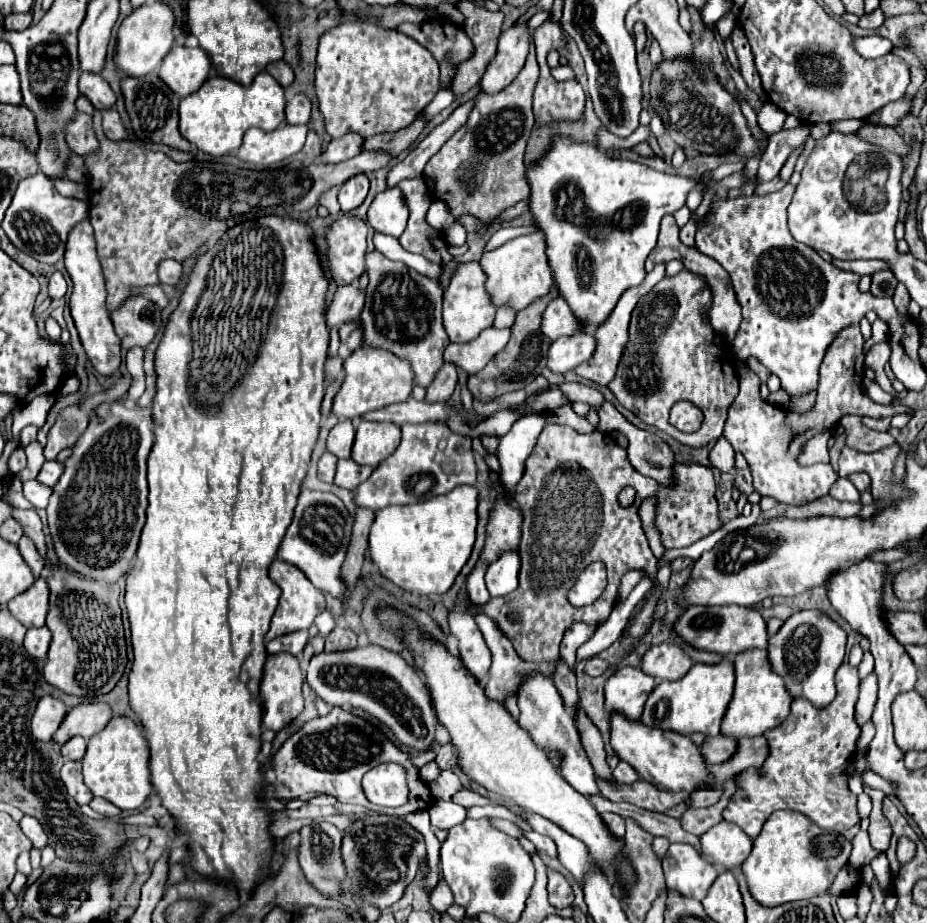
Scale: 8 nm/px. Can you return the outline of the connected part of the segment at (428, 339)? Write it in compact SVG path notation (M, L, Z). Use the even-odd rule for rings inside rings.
M378 250L366 254L366 272L370 284L366 288L366 304L358 318L364 344L384 348L412 364L414 382L428 388L436 370L444 364L442 352L448 336L442 324L442 286L440 280L422 276L402 262L388 260Z

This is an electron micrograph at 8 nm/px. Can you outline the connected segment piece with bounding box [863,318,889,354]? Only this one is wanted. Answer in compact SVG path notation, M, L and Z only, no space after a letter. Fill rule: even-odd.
M877 318L871 325L872 335L865 341L863 346L863 352L866 354L873 344L887 341L889 338L889 329L887 324L880 318Z

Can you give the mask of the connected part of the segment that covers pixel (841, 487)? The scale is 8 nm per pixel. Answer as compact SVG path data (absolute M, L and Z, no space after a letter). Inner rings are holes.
M838 478L832 488L830 488L830 496L836 500L846 500L846 502L858 502L858 490L854 488L854 484L848 478Z

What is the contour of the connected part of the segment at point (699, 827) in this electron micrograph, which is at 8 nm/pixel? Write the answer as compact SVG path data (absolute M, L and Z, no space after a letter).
M722 798L714 804L714 806L708 806L708 808L688 808L682 818L680 818L680 824L686 832L692 832L692 834L704 834L708 828L712 828L714 824L722 822L722 810L724 810L726 802L722 802Z

